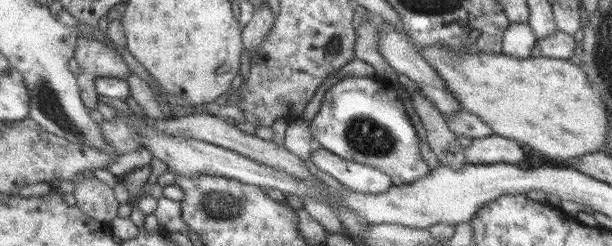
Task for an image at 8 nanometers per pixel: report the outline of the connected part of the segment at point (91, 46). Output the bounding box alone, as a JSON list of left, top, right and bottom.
[73,39,129,110]

